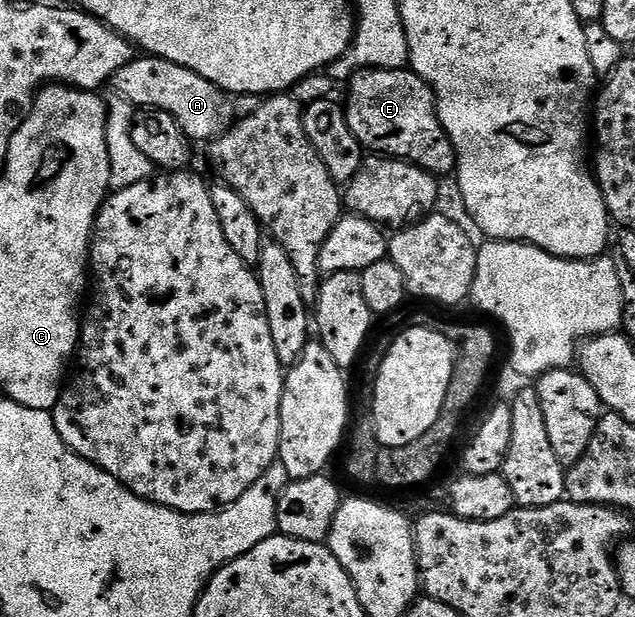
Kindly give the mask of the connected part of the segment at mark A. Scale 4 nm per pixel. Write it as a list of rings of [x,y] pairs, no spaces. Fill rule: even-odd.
[[[152,57],[144,61],[146,63],[134,61],[123,65],[123,69],[119,69],[112,77],[112,86],[117,86],[116,94],[126,103],[137,109],[171,113],[194,144],[208,144],[229,130],[231,103],[226,92],[218,89],[211,81],[199,77],[199,73],[183,69],[183,65],[175,65],[166,59]]]

